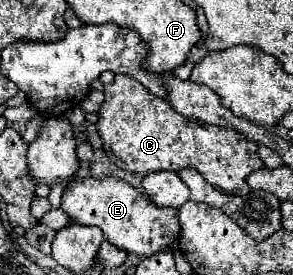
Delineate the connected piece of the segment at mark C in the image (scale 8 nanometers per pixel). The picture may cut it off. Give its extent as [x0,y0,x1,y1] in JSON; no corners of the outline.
[96,75,264,195]

